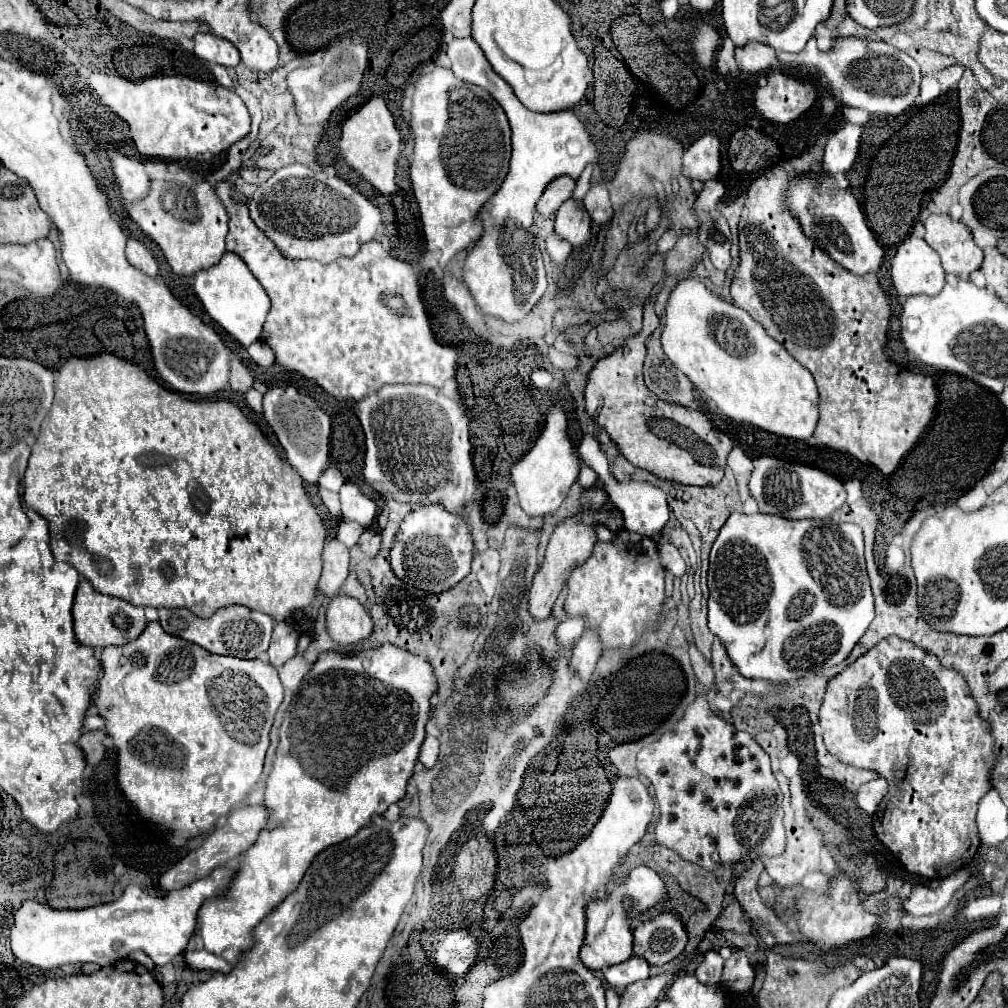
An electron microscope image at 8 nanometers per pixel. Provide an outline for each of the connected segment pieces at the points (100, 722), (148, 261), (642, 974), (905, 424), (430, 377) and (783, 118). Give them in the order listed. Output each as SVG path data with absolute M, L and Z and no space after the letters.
M94 708L87 711L84 717L84 731L94 731L94 729L102 729L104 727L104 719L100 719L100 715L96 715Z
M130 239L126 245L126 259L140 271L144 271L150 277L158 275L158 263L154 261L152 253L136 239Z
M634 955L634 957L630 957L628 961L624 961L620 965L608 967L604 971L604 977L606 977L610 987L614 987L616 991L622 991L632 983L650 977L650 965L648 965L648 961L644 961L644 957Z
M796 169L764 171L752 181L740 219L740 267L734 273L732 299L734 305L750 313L772 339L784 345L788 353L812 373L820 391L820 419L813 435L815 444L850 453L862 463L874 465L884 471L884 475L890 475L914 449L936 415L938 393L934 377L898 369L898 365L886 359L884 347L888 341L890 301L878 277L874 277L874 285L868 285L868 277L848 273L800 229L800 221L796 221L784 203L790 181L800 175L802 173Z
M216 183L216 195L222 199L230 215L226 249L236 251L244 259L272 301L272 309L264 323L262 341L272 347L278 365L316 381L326 393L340 401L358 401L366 393L378 391L386 383L426 383L440 389L456 375L458 355L452 347L444 347L434 339L412 265L386 255L378 241L366 243L352 259L340 257L328 265L310 259L290 261L282 257L274 249L274 243L254 225L248 215L248 205L236 205L232 201L230 193L234 189L236 187L232 183Z
M770 71L768 83L756 89L754 107L764 119L788 125L806 113L816 103L816 97L818 87L810 81L800 81L782 71Z

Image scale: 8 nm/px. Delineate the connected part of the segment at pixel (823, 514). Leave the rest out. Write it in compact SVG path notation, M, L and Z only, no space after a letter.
M768 455L754 459L748 487L750 495L758 501L760 513L780 515L786 519L826 519L846 501L846 489L836 477L802 463L788 463Z

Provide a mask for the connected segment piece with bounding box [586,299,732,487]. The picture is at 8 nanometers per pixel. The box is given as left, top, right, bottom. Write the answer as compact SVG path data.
M654 299L644 305L644 327L624 347L596 363L588 375L586 411L604 427L610 439L620 447L620 453L636 467L646 469L662 479L672 479L682 485L716 485L724 477L726 457L732 451L732 439L718 431L712 421L700 411L682 405L664 403L648 393L642 379L642 363L646 357L646 337L658 327Z

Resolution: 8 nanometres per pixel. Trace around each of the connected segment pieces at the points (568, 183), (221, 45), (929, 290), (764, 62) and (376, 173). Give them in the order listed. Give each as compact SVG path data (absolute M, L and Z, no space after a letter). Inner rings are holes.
M558 177L558 179L554 179L552 185L548 185L546 191L542 193L540 201L536 203L536 209L538 209L542 215L550 217L554 211L558 211L558 207L560 207L564 201L568 201L568 199L572 197L574 187L576 187L576 181L570 179L570 177Z
M208 31L196 33L194 43L196 43L194 55L208 63L216 63L222 67L236 67L240 63L238 49L230 41L224 41Z
M908 237L892 257L892 283L904 297L938 295L944 287L944 269L938 253L918 237Z
M748 41L748 45L736 47L734 59L744 73L764 73L778 65L776 51L758 41Z
M382 97L370 99L360 111L356 111L344 125L342 125L342 139L340 139L340 151L344 155L344 161L356 169L366 181L370 181L380 193L392 193L396 191L394 175L396 175L396 161L402 151L402 137L396 129L394 117L386 107L386 101Z

